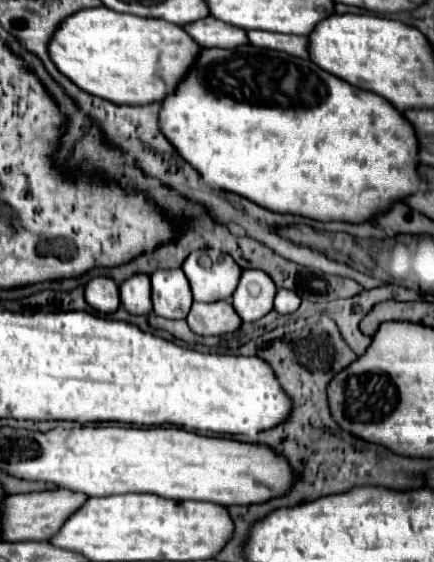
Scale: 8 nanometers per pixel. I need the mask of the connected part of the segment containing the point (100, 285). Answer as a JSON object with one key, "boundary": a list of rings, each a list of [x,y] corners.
{"boundary":[[[96,277],[92,279],[86,289],[84,289],[86,301],[92,309],[96,309],[98,313],[110,315],[118,309],[120,305],[120,297],[118,297],[118,285],[108,279],[108,277]]]}

